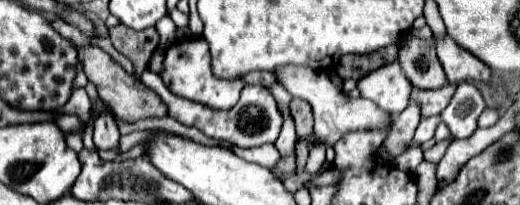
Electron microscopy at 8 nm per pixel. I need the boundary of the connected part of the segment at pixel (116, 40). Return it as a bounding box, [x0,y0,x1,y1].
[109,25,159,77]

